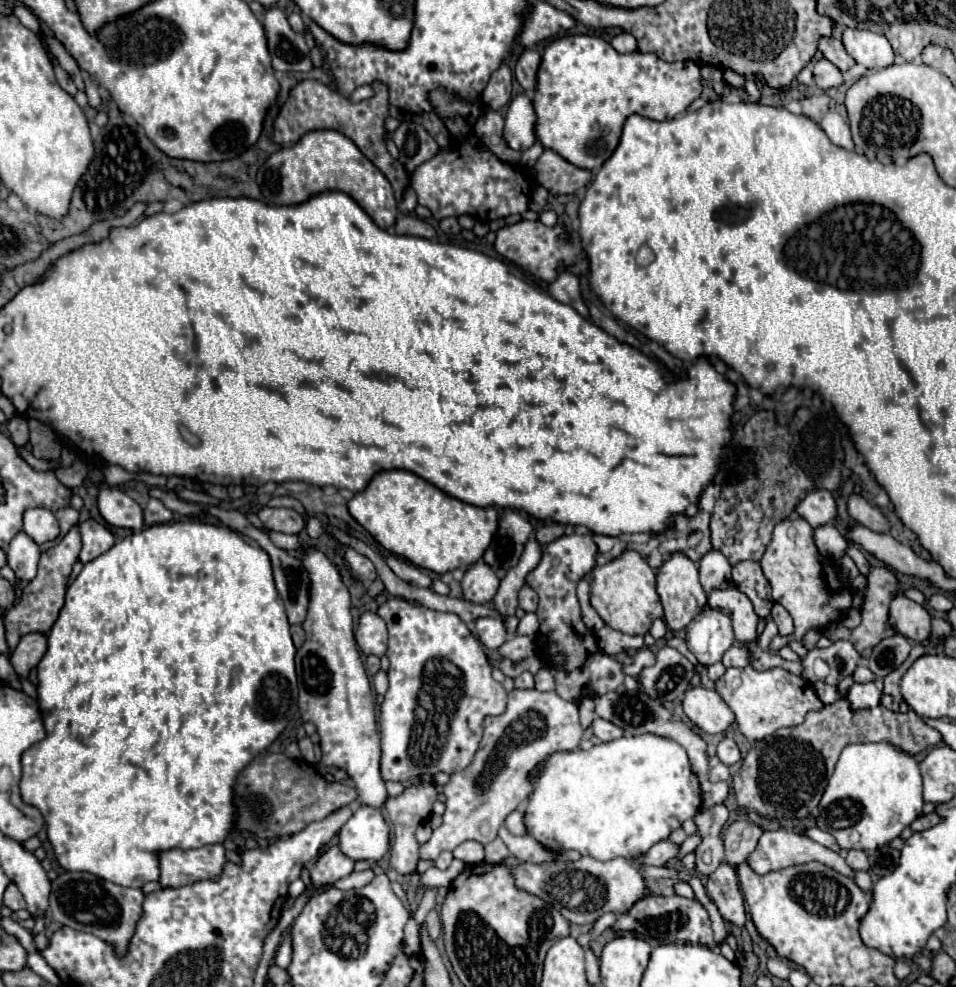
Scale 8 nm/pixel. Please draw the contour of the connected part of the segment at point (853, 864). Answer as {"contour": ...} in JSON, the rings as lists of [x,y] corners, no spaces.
{"contour":[[[850,850],[846,856],[846,862],[852,870],[868,870],[868,858],[862,850]]]}

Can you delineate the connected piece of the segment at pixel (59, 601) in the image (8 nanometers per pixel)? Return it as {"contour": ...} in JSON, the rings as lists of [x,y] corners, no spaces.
{"contour":[[[74,526],[56,546],[48,548],[46,552],[42,552],[40,556],[40,566],[38,566],[38,574],[36,578],[22,590],[22,598],[6,612],[4,618],[4,628],[6,628],[6,642],[10,652],[16,650],[18,642],[30,634],[30,632],[40,632],[40,634],[48,634],[50,628],[54,626],[62,606],[64,606],[64,594],[66,594],[66,586],[68,586],[68,578],[72,572],[74,562],[78,560],[78,554],[82,550],[82,542],[80,542],[80,532]]]}

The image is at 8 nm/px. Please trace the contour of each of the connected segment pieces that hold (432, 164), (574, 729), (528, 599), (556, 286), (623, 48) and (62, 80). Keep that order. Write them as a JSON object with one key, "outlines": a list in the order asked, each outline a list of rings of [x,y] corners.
{"outlines":[[[[436,90],[430,94],[430,100],[434,104],[434,110],[436,114],[444,120],[446,128],[450,132],[454,132],[458,136],[458,146],[452,148],[450,152],[438,152],[436,158],[424,162],[424,166],[418,166],[414,170],[414,176],[412,176],[412,188],[416,190],[416,196],[418,196],[418,204],[426,206],[432,216],[436,220],[442,220],[442,218],[458,218],[462,214],[470,214],[470,216],[476,216],[480,220],[496,220],[496,218],[506,218],[506,216],[512,216],[512,214],[524,214],[528,210],[528,200],[530,200],[530,190],[532,190],[532,182],[530,178],[524,174],[524,172],[516,172],[514,166],[498,160],[474,134],[472,134],[472,126],[476,122],[476,118],[480,118],[480,114],[484,112],[484,106],[482,102],[462,102],[462,100],[454,100],[452,94],[446,94],[444,90]]],[[[514,688],[508,694],[506,712],[496,718],[486,718],[484,738],[474,762],[466,770],[452,774],[444,786],[444,822],[434,830],[432,838],[420,846],[420,858],[436,860],[442,850],[454,850],[466,840],[480,844],[492,842],[506,816],[532,794],[532,772],[536,766],[556,752],[576,750],[582,734],[578,706],[574,702],[560,698],[556,692]]],[[[524,584],[522,590],[520,590],[520,594],[518,594],[518,604],[526,612],[534,612],[536,606],[538,606],[538,594],[528,584]]],[[[560,270],[560,274],[558,274],[558,278],[548,286],[548,290],[550,290],[550,294],[558,300],[558,302],[562,302],[562,304],[568,304],[568,306],[572,306],[582,318],[586,318],[586,320],[590,320],[590,314],[588,314],[588,308],[586,308],[586,304],[584,304],[584,300],[582,300],[582,296],[580,296],[580,286],[578,286],[578,278],[574,276],[574,274],[568,274],[568,272],[564,272],[564,270]]],[[[618,34],[614,36],[612,40],[612,46],[618,50],[618,52],[636,52],[636,38],[632,34]]],[[[54,64],[54,72],[56,72],[56,80],[58,80],[58,84],[60,84],[60,88],[62,90],[66,90],[70,96],[74,96],[76,94],[76,86],[74,86],[74,82],[72,82],[72,78],[58,66],[58,64]]]]}

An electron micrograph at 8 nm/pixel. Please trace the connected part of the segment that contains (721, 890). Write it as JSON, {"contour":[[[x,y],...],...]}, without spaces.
{"contour":[[[722,862],[718,870],[710,874],[706,890],[708,890],[708,896],[716,902],[721,916],[725,920],[730,920],[734,926],[742,928],[747,916],[744,898],[738,886],[736,866],[730,862]]]}

